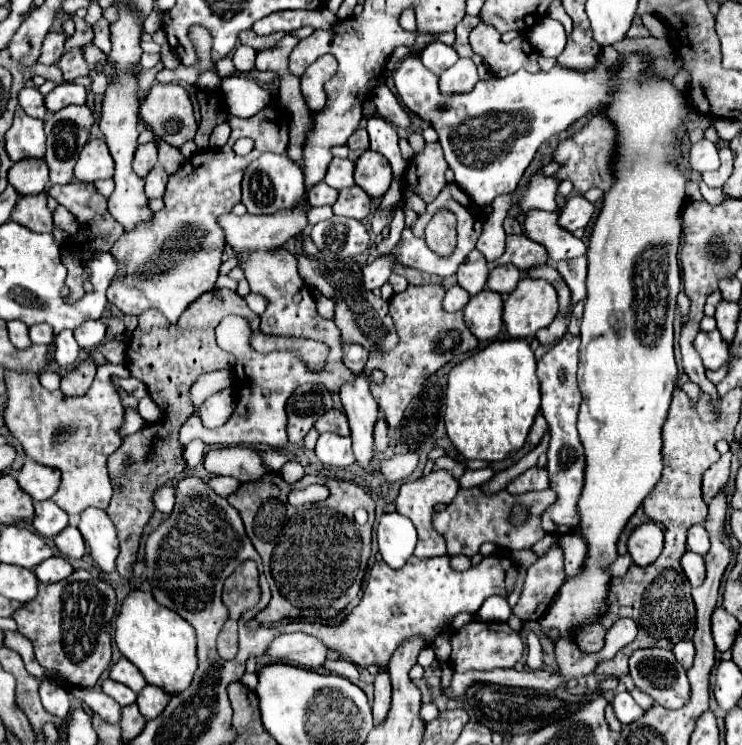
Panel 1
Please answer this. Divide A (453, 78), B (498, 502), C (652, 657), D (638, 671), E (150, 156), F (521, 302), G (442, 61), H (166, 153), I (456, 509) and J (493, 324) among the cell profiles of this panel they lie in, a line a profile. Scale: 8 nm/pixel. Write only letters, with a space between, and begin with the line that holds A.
A
B I
C D
E
F
G
H
J

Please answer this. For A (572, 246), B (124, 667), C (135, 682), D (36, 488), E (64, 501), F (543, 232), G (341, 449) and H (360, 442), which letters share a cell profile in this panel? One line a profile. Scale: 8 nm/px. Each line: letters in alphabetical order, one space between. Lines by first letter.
A F
B C
D
E
G
H

